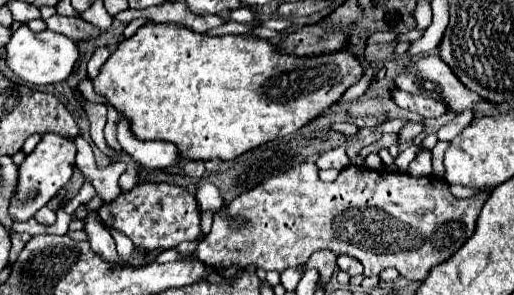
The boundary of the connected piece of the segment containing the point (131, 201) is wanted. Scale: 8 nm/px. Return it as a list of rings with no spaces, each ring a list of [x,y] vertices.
[[[139,184],[131,192],[123,192],[113,204],[99,208],[99,212],[107,226],[121,230],[135,246],[143,246],[147,252],[155,248],[173,248],[181,242],[193,242],[201,234],[201,214],[195,196],[173,184]]]

